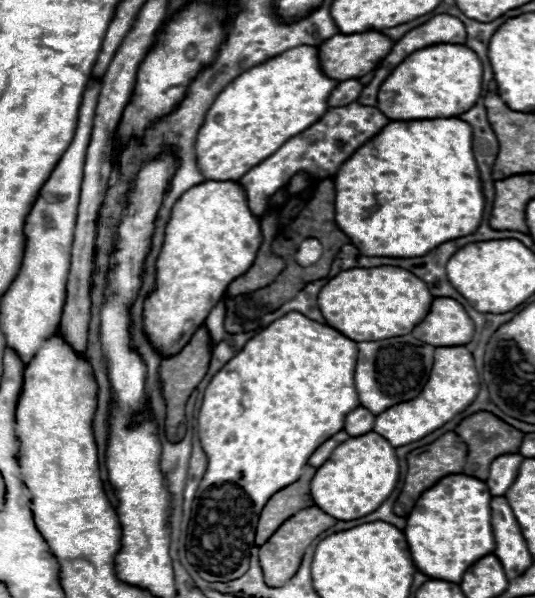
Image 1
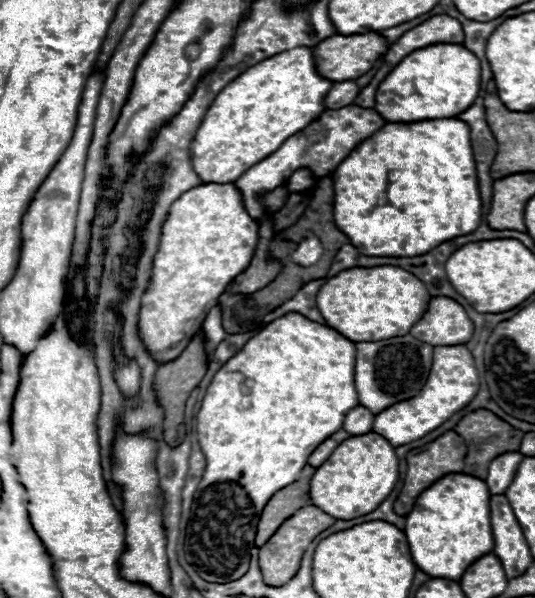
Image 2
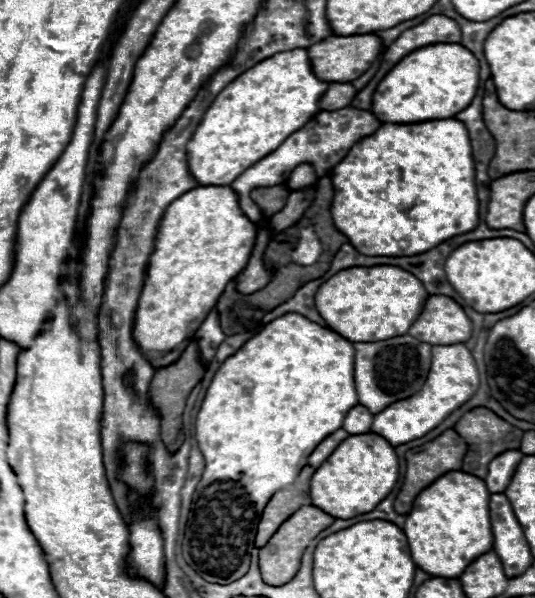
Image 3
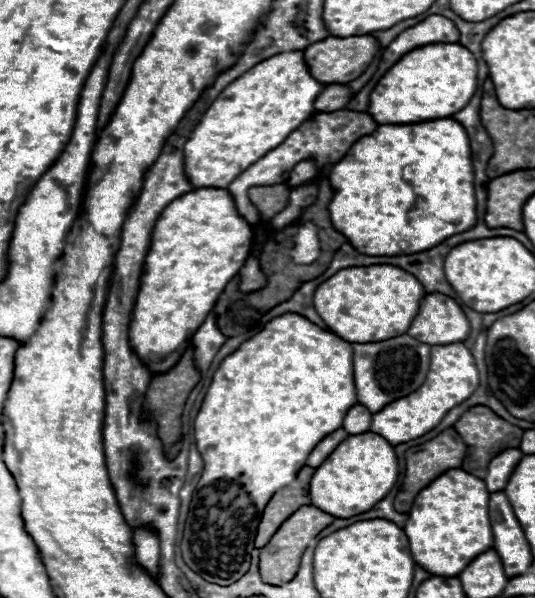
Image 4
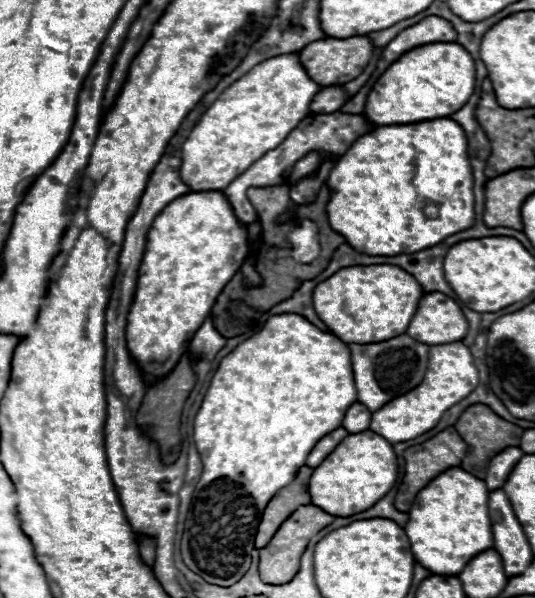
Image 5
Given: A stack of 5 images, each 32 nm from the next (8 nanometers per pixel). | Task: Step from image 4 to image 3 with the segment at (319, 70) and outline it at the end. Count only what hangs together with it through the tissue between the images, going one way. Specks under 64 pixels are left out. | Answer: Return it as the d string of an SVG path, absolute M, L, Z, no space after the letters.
M364 34L364 36L332 36L326 38L324 42L318 42L316 46L310 46L310 60L314 66L314 74L320 80L326 82L352 82L358 76L362 76L378 58L380 52L384 52L386 46L376 34Z

